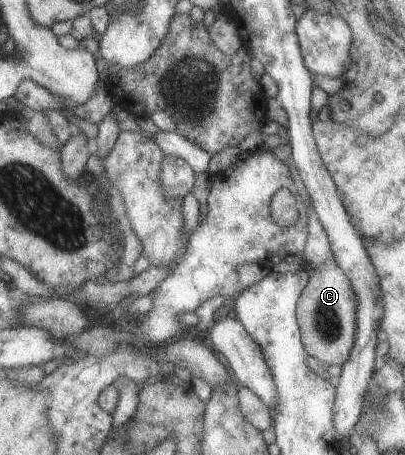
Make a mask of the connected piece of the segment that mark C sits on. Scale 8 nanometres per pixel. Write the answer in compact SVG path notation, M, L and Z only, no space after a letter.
M331 260L316 269L308 268L309 278L296 303L295 317L300 340L308 357L315 358L334 372L346 360L355 335L355 296L340 267Z

